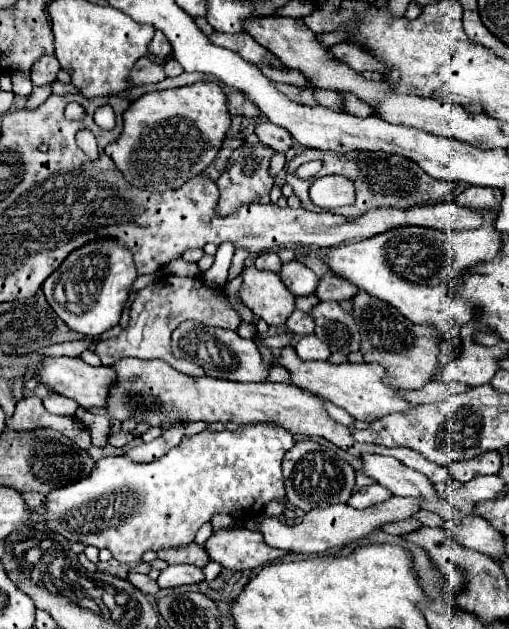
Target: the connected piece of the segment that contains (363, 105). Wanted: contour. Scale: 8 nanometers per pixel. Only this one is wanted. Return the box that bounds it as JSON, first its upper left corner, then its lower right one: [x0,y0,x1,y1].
[341,94,373,118]

